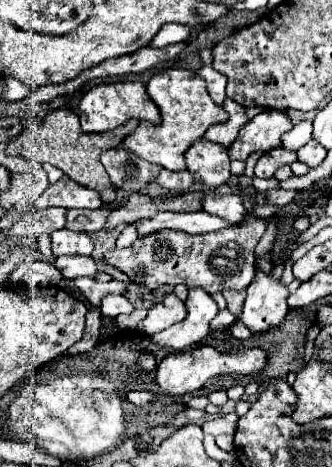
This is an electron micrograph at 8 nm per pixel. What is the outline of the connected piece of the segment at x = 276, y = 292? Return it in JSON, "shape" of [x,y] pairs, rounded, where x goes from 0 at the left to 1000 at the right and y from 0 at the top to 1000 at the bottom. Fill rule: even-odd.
{"shape":[[[774,578],[768,600],[744,617],[726,690],[762,711],[804,711],[840,698],[864,677],[864,617],[846,600]]]}

